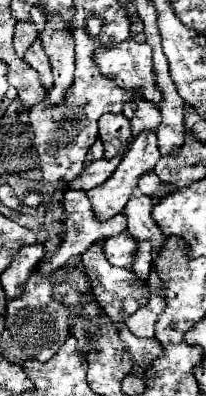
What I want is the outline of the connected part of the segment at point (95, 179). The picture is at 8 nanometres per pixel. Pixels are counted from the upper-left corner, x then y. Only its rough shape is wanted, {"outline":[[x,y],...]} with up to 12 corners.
{"outline":[[122,155],[92,161],[70,183],[72,189],[92,189],[106,181]]}

